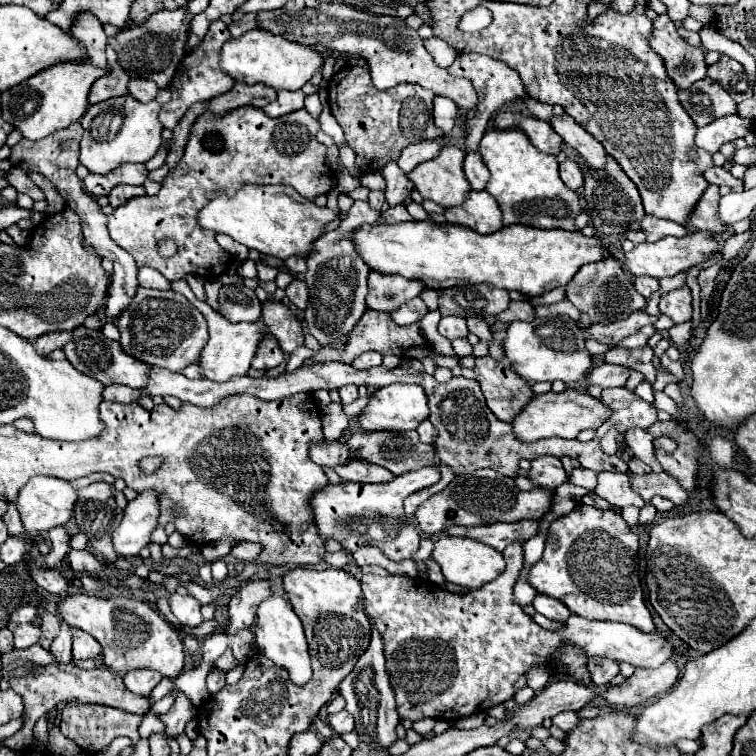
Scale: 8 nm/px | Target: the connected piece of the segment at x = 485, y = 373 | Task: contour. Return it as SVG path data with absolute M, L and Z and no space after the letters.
M490 355L476 359L474 371L486 397L486 405L500 421L510 423L534 395L522 377L504 363L494 361Z

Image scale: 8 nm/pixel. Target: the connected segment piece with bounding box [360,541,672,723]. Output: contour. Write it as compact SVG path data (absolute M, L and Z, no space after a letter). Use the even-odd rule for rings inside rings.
M514 541L504 549L506 571L494 581L482 585L466 595L454 595L432 585L422 577L406 575L362 575L362 591L366 599L366 611L376 621L376 627L384 641L386 665L390 673L390 683L396 693L398 713L402 719L418 721L424 717L456 721L458 717L468 717L472 713L486 713L490 707L514 699L514 683L530 669L544 667L550 675L568 675L566 665L556 663L556 651L564 645L576 645L586 653L586 657L608 657L612 661L626 661L634 667L660 667L672 655L672 645L658 633L642 633L632 625L616 621L590 621L578 615L570 615L562 629L546 631L512 597L512 587L518 573L524 567L524 541Z

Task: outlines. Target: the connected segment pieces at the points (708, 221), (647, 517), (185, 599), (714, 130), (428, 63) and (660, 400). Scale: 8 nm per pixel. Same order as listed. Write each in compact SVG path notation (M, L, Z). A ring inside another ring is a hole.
M710 185L706 189L706 193L700 197L700 201L696 203L694 211L690 213L690 219L686 223L688 229L712 229L716 233L722 233L726 227L720 225L720 221L716 219L716 209L718 209L718 185Z
M648 473L642 477L630 477L632 489L642 495L646 505L640 510L640 525L652 523L656 514L651 514L652 497L668 497L676 505L684 505L690 499L690 493L676 481L676 477L668 477L668 473Z
M172 593L170 597L170 607L172 613L178 617L180 623L196 627L202 623L202 615L200 615L200 607L202 603L194 597L194 595L180 595L180 593Z
M740 115L720 117L696 131L696 145L706 149L708 153L716 153L720 145L730 143L736 137L746 137L752 129L750 119L742 119Z
M320 3L320 7L316 9L306 7L296 13L288 13L284 9L262 11L256 15L256 19L260 29L286 37L294 43L306 47L324 45L330 51L366 59L372 73L372 81L380 91L386 91L400 83L418 83L424 89L432 89L436 95L450 97L460 107L476 107L478 97L472 87L472 81L468 81L466 77L452 77L446 69L438 67L432 55L424 49L424 41L420 39L420 35L410 29L400 17L366 13L344 3Z
M654 391L654 406L657 409L666 411L672 420L676 421L676 415L679 415L678 407L675 402L663 391Z

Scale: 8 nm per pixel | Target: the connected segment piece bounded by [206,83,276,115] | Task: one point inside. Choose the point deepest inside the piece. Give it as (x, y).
(240, 95)

